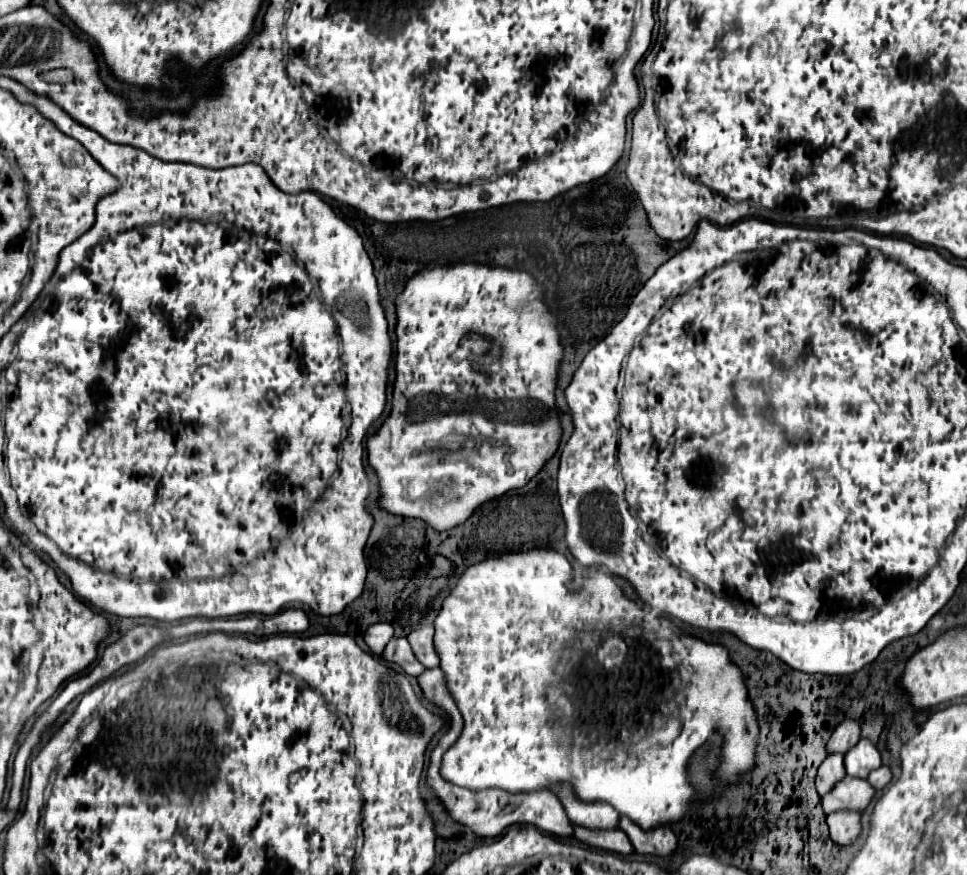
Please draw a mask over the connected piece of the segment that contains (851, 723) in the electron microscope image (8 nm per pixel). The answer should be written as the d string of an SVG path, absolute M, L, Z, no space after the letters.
M843 720L839 728L835 728L835 732L831 734L827 750L845 754L851 746L857 744L859 738L861 738L861 724L857 724L857 720Z

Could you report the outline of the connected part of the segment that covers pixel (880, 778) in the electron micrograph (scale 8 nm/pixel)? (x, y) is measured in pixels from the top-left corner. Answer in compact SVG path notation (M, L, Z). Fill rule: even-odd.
M881 766L881 768L873 770L873 772L867 776L867 782L869 782L875 790L885 788L885 786L889 784L889 780L891 780L891 770L889 770L887 766Z

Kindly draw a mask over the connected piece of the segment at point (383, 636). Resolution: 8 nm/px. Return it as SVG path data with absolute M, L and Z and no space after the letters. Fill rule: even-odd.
M383 622L383 624L373 624L367 628L365 632L365 644L369 646L369 650L373 654L381 654L383 648L387 646L387 642L393 638L393 626Z

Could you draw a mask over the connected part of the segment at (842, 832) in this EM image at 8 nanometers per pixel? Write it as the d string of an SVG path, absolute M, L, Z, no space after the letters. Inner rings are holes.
M837 810L837 812L831 812L827 816L831 840L835 840L839 846L853 844L855 838L859 836L859 832L861 832L859 818L861 818L861 814L855 812L855 810Z

